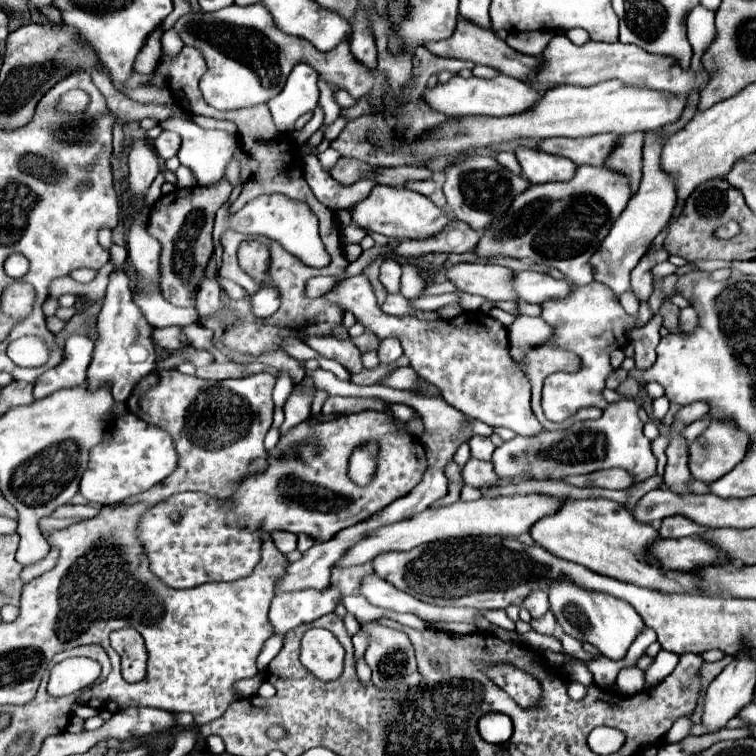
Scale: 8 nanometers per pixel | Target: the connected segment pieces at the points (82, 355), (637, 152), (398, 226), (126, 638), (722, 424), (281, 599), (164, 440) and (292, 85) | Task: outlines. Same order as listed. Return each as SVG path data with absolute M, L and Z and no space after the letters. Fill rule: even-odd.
M71 335L64 347L64 360L54 366L52 370L46 370L38 380L34 382L34 398L46 398L52 392L66 388L66 386L78 386L86 382L86 368L92 358L94 342L87 335Z
M644 134L620 136L616 150L606 160L606 168L628 176L632 196L636 194L642 178L642 144L644 144Z
M376 184L368 198L360 200L352 206L352 222L368 232L378 232L392 238L408 238L408 240L422 240L438 234L450 218L428 198L418 192L412 192L404 186L380 186Z
M122 628L110 634L110 642L122 658L122 676L128 682L140 682L146 676L148 660L144 638L134 628Z
M712 420L710 426L690 444L688 468L692 472L692 478L702 480L706 484L718 480L722 474L730 472L744 458L748 444L750 444L750 438L746 436L746 432L734 426L732 420Z
M334 586L324 592L300 590L296 594L274 596L270 606L270 624L274 628L274 634L284 636L300 624L312 622L324 614L334 612L340 598L342 596Z
M126 414L118 418L106 432L106 438L90 450L90 464L82 476L80 494L94 504L116 504L162 482L162 478L174 472L176 464L178 456L170 434L162 428L150 426L134 414Z
M300 62L294 66L284 90L268 102L278 132L292 132L294 122L318 106L318 72Z

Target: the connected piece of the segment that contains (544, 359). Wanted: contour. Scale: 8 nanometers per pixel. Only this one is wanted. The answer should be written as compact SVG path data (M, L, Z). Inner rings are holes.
M540 346L540 348L534 348L534 350L526 352L526 364L522 364L522 370L526 370L526 376L528 376L528 378L530 378L530 382L532 382L532 394L534 394L534 406L532 406L532 410L534 410L534 414L536 414L538 422L540 422L546 430L560 430L560 428L566 428L566 426L570 426L570 420L572 420L572 416L570 416L568 420L564 420L564 422L556 424L556 422L546 420L544 412L540 410L540 392L542 392L542 384L544 384L546 376L550 376L550 374L554 374L554 372L572 373L578 371L579 368L580 359L578 356L574 356L574 354L570 354L570 352L564 352L564 350L558 350L558 348Z

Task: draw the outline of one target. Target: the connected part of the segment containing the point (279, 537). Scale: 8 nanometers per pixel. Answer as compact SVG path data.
M272 532L270 536L272 536L272 540L280 552L286 554L286 552L296 550L296 536L292 532Z

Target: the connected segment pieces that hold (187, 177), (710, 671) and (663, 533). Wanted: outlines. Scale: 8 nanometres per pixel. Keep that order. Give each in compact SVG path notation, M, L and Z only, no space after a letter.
M180 166L176 170L176 178L178 178L178 188L188 188L188 186L196 186L196 176L190 172L190 168Z
M726 655L724 656L720 662L714 662L714 664L706 664L704 668L702 668L702 676L704 676L704 680L702 680L702 684L704 684L704 688L728 666L728 664L734 659L734 656Z
M666 518L660 526L660 538L682 538L682 536L700 536L708 528L698 526L696 522L690 522L688 518Z

